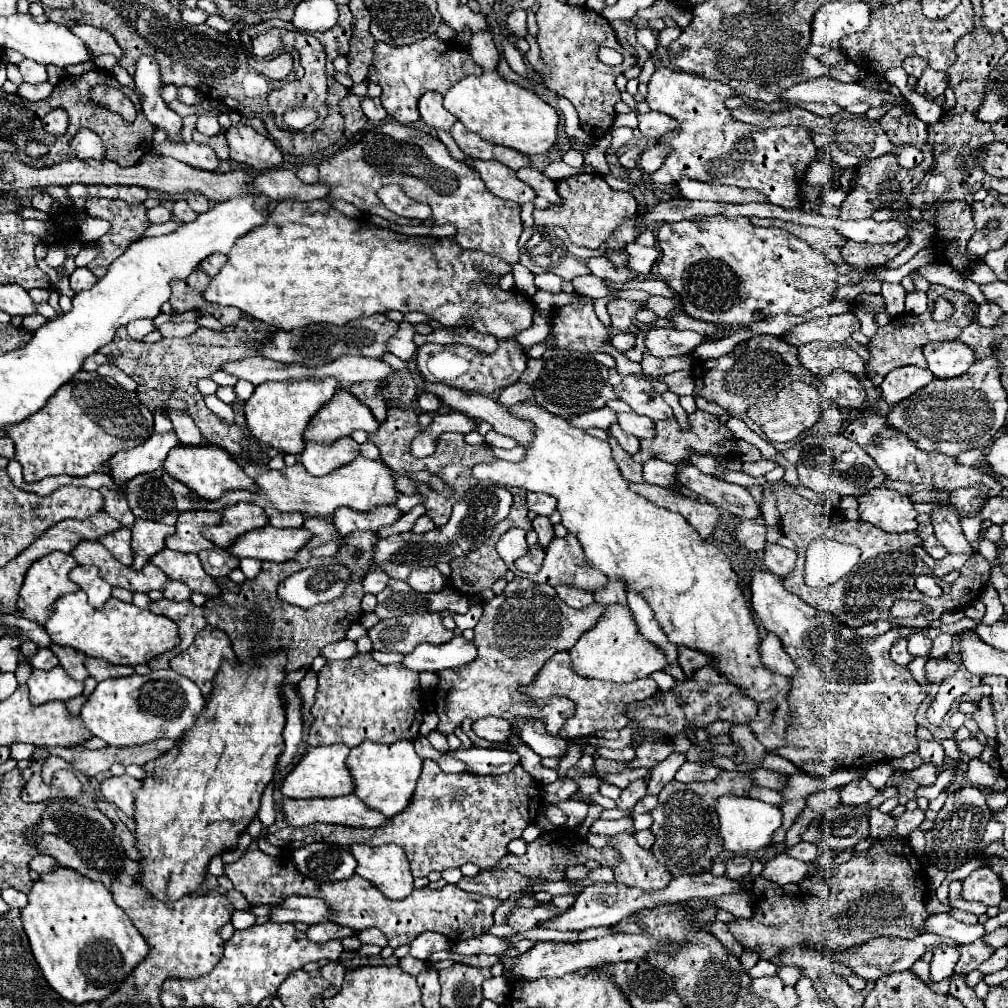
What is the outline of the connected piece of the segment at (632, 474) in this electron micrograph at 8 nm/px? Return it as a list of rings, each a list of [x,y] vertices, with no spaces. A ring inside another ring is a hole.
[[[608,435],[608,441],[610,441],[610,445],[612,445],[612,451],[614,451],[614,459],[616,459],[616,463],[618,463],[618,467],[620,467],[620,471],[622,471],[622,475],[624,475],[624,479],[628,479],[630,483],[644,483],[644,477],[642,477],[642,465],[640,463],[636,463],[614,439],[612,439],[612,435]]]

